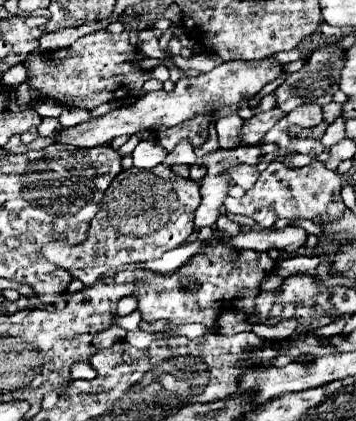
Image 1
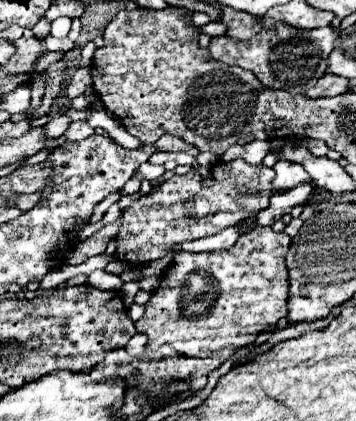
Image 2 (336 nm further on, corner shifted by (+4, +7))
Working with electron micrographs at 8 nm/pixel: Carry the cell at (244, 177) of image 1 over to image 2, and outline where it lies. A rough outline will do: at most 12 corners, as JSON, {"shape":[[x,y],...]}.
{"shape":[[297,162],[275,164],[275,188],[295,188],[309,180]]}

